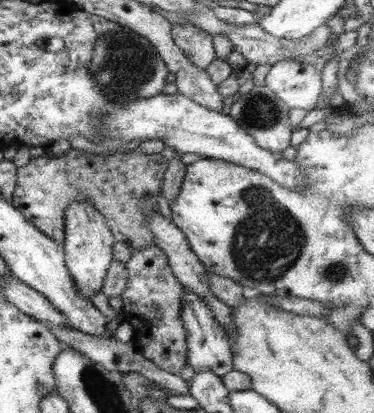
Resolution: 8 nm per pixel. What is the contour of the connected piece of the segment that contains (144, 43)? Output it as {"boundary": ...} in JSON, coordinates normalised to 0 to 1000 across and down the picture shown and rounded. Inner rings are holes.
{"boundary":[[[321,65],[318,75],[267,85],[246,128],[235,174],[267,203],[267,213],[278,213],[289,247],[348,252],[439,223],[444,186],[452,184],[449,157],[428,143],[409,107],[385,87],[353,77],[353,70]]]}

